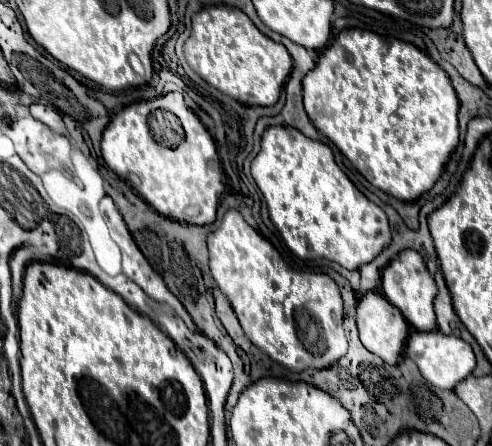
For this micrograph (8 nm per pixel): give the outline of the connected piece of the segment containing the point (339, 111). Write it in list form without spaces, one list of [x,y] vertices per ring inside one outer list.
[[[357,28],[343,29],[333,43],[326,47],[319,56],[319,61],[315,65],[315,69],[311,73],[307,73],[303,77],[303,103],[305,103],[305,111],[309,115],[309,119],[313,121],[313,125],[329,139],[337,145],[337,149],[355,165],[355,169],[377,189],[397,197],[399,201],[415,201],[419,199],[423,193],[427,193],[435,181],[439,179],[443,165],[449,159],[449,153],[457,147],[459,143],[459,123],[457,123],[457,113],[459,113],[459,101],[455,99],[455,89],[451,87],[447,73],[435,63],[431,61],[421,49],[417,49],[415,45],[395,39],[395,37],[381,37],[381,35]]]

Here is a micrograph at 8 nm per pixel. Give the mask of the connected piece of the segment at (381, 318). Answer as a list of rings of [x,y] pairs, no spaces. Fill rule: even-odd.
[[[369,291],[357,303],[355,321],[357,321],[361,343],[371,353],[381,357],[383,361],[395,365],[399,361],[399,355],[403,351],[403,345],[405,345],[405,339],[407,339],[407,333],[409,333],[409,323],[403,319],[403,315],[397,311],[397,307],[391,305],[383,295],[379,295],[375,291]]]

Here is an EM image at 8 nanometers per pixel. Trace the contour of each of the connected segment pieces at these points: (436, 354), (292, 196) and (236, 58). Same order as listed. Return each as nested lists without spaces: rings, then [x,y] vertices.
[[[415,331],[411,333],[409,341],[407,341],[407,347],[405,347],[405,353],[409,359],[415,361],[415,365],[419,367],[421,375],[435,387],[439,389],[455,389],[455,385],[459,381],[463,381],[467,375],[473,373],[475,369],[475,355],[473,355],[473,349],[459,337],[455,335],[443,335],[439,331]]]
[[[283,125],[267,127],[261,137],[261,151],[251,163],[251,175],[267,201],[273,225],[299,259],[329,259],[345,269],[359,269],[361,265],[371,263],[391,241],[385,211],[369,201],[349,181],[349,177],[335,163],[335,155],[329,145],[309,139],[301,131]]]
[[[227,5],[205,7],[193,15],[193,29],[183,51],[189,67],[201,79],[243,105],[275,105],[293,67],[285,45],[265,37],[241,9]]]

